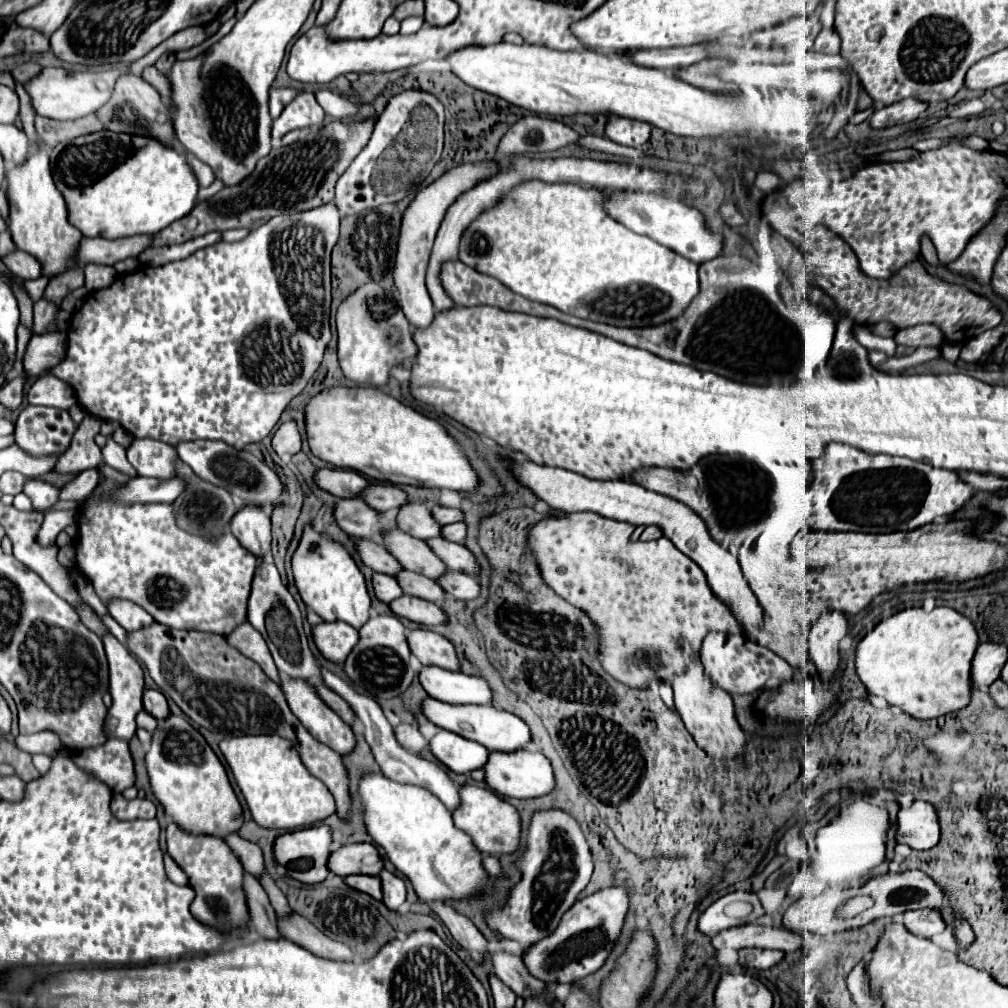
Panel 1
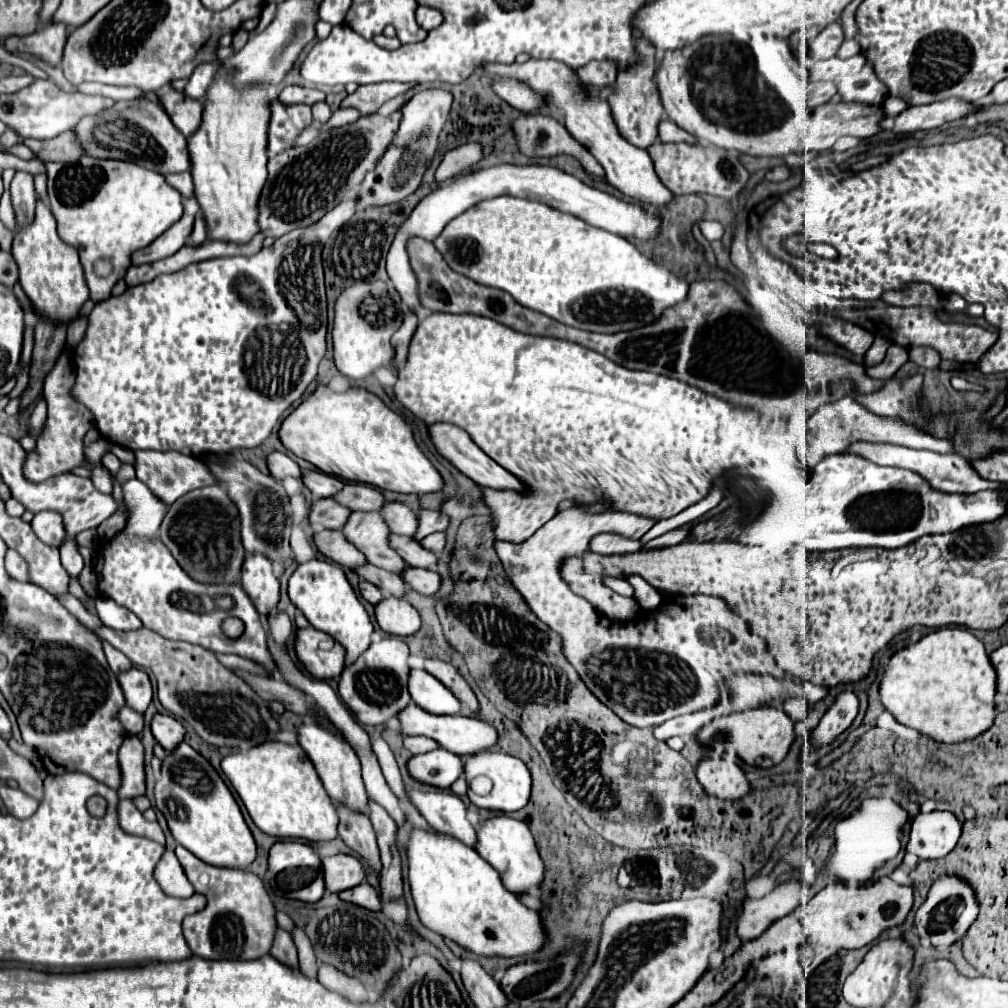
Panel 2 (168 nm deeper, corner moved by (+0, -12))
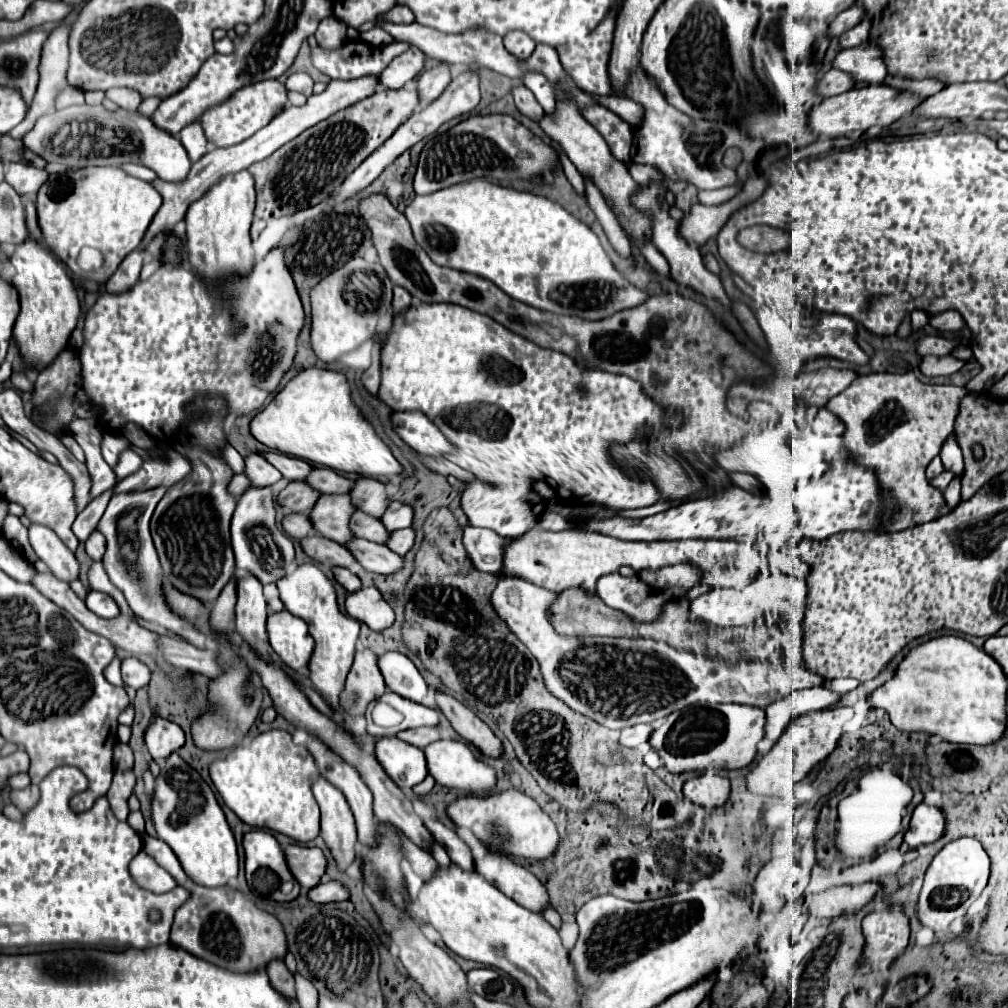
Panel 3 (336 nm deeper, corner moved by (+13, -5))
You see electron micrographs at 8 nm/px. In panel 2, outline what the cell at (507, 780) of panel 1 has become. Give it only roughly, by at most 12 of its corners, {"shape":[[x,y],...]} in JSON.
{"shape":[[503,752],[467,762],[471,776],[489,776],[487,796],[469,800],[487,810],[515,812],[531,798],[527,764]]}

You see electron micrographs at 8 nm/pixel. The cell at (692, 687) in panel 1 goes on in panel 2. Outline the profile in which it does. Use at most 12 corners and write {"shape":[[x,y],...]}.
{"shape":[[703,758],[701,786],[717,798],[741,798],[749,782],[735,758]]}

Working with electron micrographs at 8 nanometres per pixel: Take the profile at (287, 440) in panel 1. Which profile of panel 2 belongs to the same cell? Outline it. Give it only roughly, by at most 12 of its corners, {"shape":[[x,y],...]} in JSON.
{"shape":[[285,452],[267,456],[271,476],[301,476],[297,462]]}

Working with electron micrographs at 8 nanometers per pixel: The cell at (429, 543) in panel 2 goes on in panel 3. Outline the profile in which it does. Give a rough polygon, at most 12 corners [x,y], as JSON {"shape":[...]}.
{"shape":[[392,531],[386,547],[404,557],[414,545],[414,531]]}

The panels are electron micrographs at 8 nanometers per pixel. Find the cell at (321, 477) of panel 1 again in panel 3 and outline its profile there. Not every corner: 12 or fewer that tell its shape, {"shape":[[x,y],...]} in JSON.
{"shape":[[262,451],[284,479],[304,481],[312,465],[284,453]]}

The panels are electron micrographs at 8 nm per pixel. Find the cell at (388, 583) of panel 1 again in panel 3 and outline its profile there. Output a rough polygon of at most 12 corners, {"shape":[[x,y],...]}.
{"shape":[[334,567],[334,579],[348,591],[362,587],[360,579],[348,569]]}

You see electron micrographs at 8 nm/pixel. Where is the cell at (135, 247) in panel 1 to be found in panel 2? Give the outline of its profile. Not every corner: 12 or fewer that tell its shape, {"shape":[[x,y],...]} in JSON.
{"shape":[[183,200],[185,214],[163,236],[131,254],[133,266],[173,256],[193,230],[197,200]]}

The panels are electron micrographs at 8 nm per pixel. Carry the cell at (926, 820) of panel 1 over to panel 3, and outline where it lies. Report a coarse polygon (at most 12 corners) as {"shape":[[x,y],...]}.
{"shape":[[920,803],[904,841],[914,849],[944,833],[944,813]]}

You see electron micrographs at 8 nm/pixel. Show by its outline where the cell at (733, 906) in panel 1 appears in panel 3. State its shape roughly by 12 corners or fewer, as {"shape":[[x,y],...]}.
{"shape":[[798,857],[770,859],[754,881],[762,911],[798,901],[810,881]]}

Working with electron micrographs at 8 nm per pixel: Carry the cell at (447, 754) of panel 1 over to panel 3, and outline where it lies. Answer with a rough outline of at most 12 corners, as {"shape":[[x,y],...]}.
{"shape":[[378,739],[374,755],[404,791],[428,775],[422,749]]}

